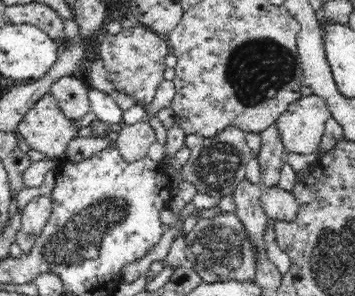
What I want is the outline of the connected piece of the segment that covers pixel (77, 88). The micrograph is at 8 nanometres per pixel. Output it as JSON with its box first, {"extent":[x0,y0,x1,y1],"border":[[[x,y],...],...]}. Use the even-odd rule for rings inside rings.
{"extent":[50,76,90,120],"border":[[[85,76],[61,77],[50,87],[50,93],[57,98],[63,113],[73,120],[81,120],[90,112]]]}

